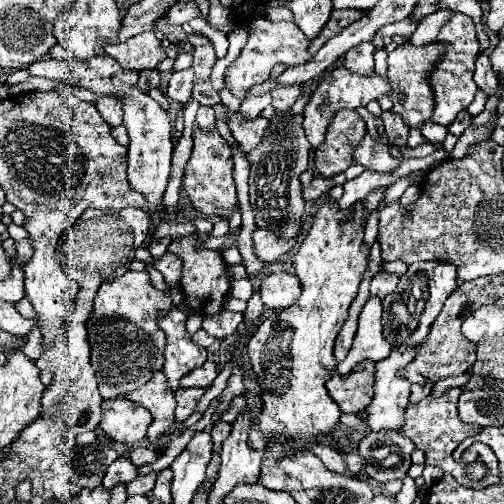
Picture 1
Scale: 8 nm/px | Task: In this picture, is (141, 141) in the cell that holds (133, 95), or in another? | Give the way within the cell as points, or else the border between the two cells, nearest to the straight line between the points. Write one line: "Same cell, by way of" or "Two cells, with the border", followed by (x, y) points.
Same cell, by way of (133, 118)

